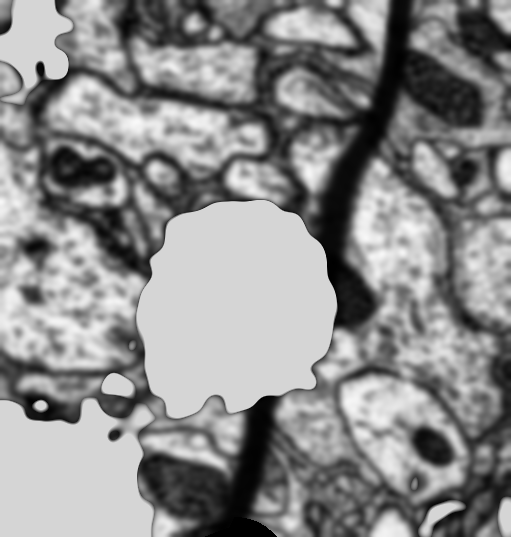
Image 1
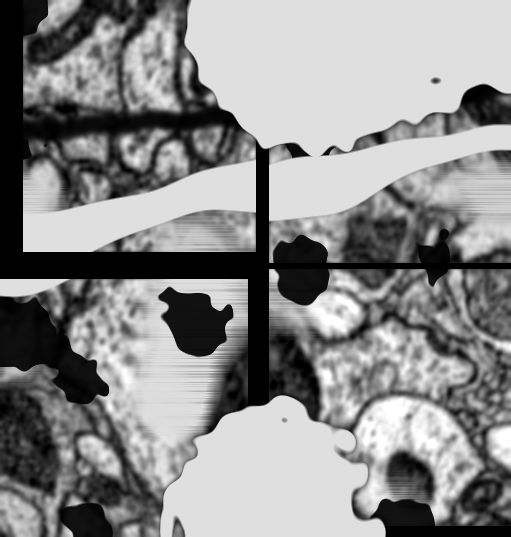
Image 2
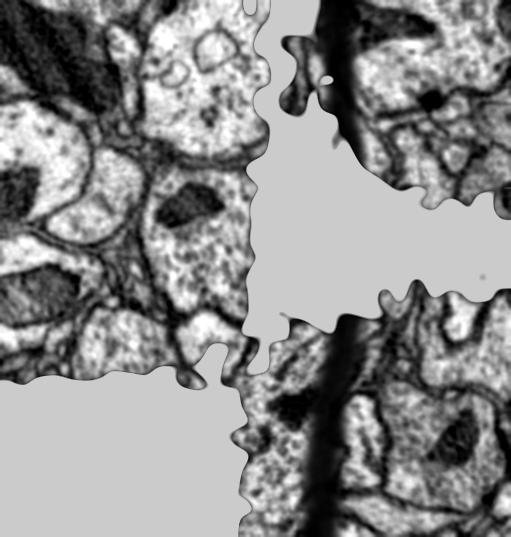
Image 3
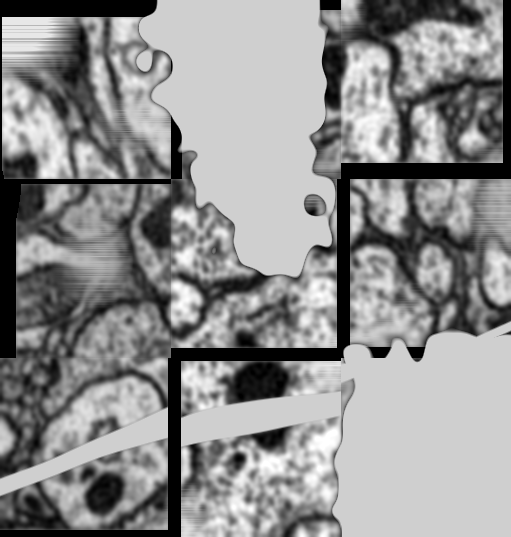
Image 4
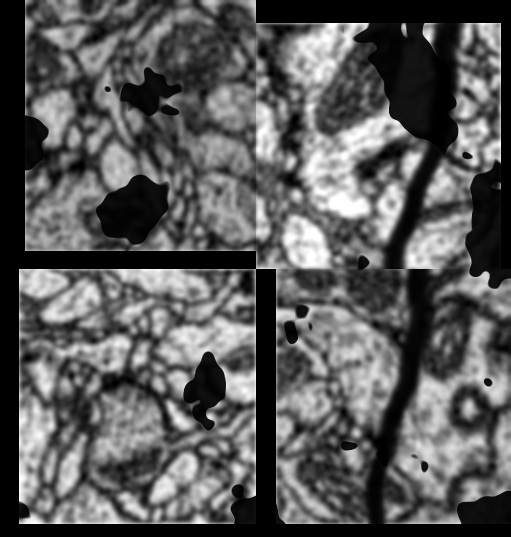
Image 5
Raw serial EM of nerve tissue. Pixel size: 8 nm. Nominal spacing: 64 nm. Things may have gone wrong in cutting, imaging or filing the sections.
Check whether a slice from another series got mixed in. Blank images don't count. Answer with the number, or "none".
5

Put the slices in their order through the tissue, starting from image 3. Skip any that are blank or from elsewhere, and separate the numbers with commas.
3, 4, 1, 2

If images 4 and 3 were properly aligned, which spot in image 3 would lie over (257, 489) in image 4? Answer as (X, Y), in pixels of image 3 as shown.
(281, 473)

